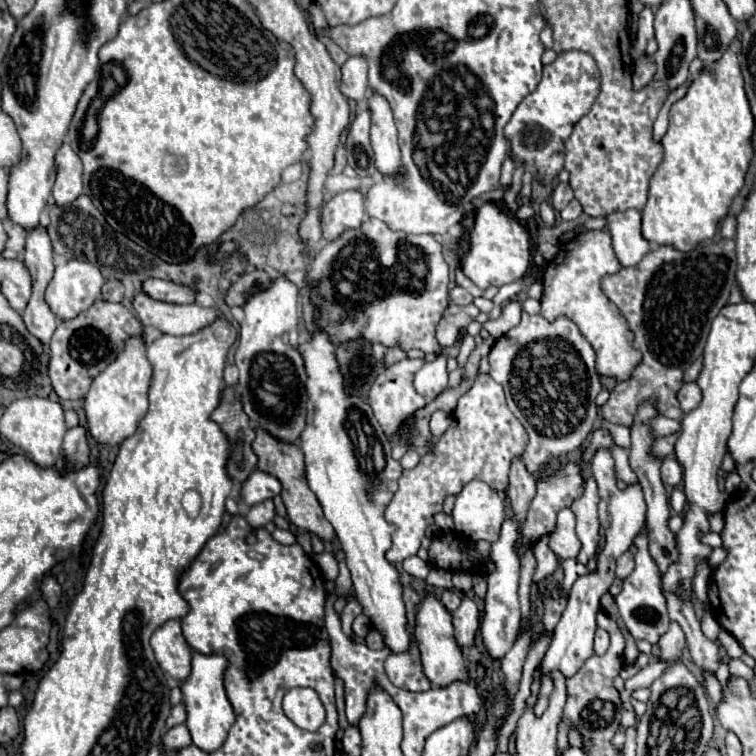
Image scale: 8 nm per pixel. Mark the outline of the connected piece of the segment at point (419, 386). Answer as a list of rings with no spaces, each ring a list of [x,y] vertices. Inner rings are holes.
[[[440,354],[434,362],[426,362],[414,376],[414,388],[424,398],[432,400],[448,386],[448,372],[446,372],[446,358]]]

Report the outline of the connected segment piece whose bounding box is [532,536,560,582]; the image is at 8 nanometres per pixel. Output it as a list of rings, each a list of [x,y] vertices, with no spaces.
[[[548,536],[540,538],[540,540],[532,546],[532,552],[536,554],[536,560],[538,560],[538,568],[536,568],[536,574],[534,574],[534,582],[544,580],[546,576],[550,576],[550,574],[560,566],[558,556],[548,548]]]

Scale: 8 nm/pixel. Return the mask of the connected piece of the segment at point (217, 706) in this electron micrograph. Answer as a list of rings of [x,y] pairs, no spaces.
[[[192,652],[192,672],[180,684],[182,704],[186,706],[186,714],[188,714],[186,726],[190,730],[192,744],[208,754],[216,752],[226,742],[228,730],[236,720],[236,714],[234,714],[232,704],[228,702],[228,696],[224,690],[226,666],[228,666],[228,660],[224,656],[204,656],[204,654]]]

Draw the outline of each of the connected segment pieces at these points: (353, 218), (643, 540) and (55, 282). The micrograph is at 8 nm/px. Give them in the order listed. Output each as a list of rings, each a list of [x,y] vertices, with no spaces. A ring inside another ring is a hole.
[[[356,190],[342,192],[334,196],[324,208],[322,208],[322,238],[332,242],[336,240],[344,230],[360,226],[364,218],[364,198]]]
[[[639,534],[634,539],[637,552],[634,556],[634,572],[624,580],[622,592],[616,596],[616,604],[620,610],[620,616],[630,630],[630,634],[638,640],[648,640],[650,644],[658,644],[658,638],[668,630],[670,618],[666,612],[666,598],[660,590],[660,570],[648,549],[648,538],[645,534]]]
[[[70,260],[56,266],[44,300],[60,320],[72,320],[100,298],[102,284],[104,278],[96,266],[86,260]]]

